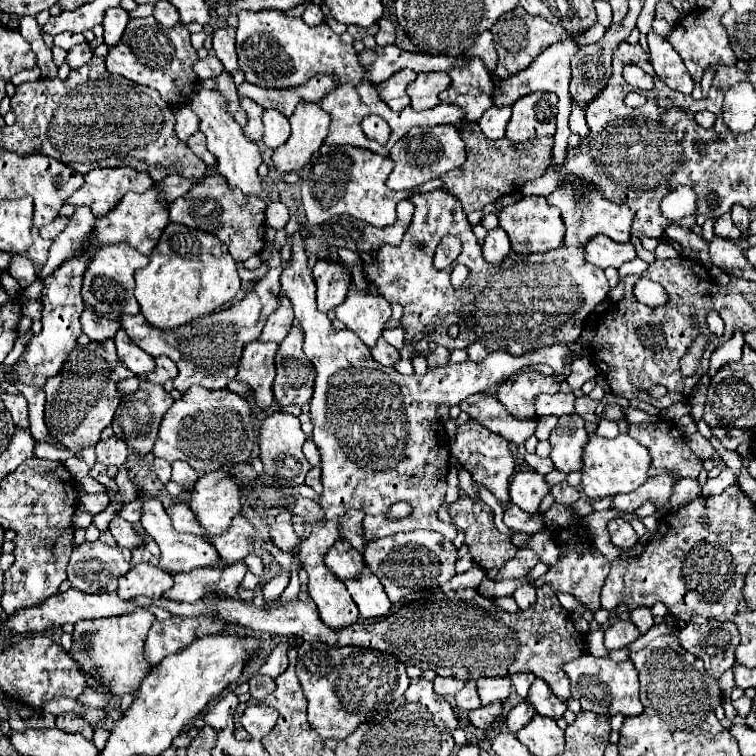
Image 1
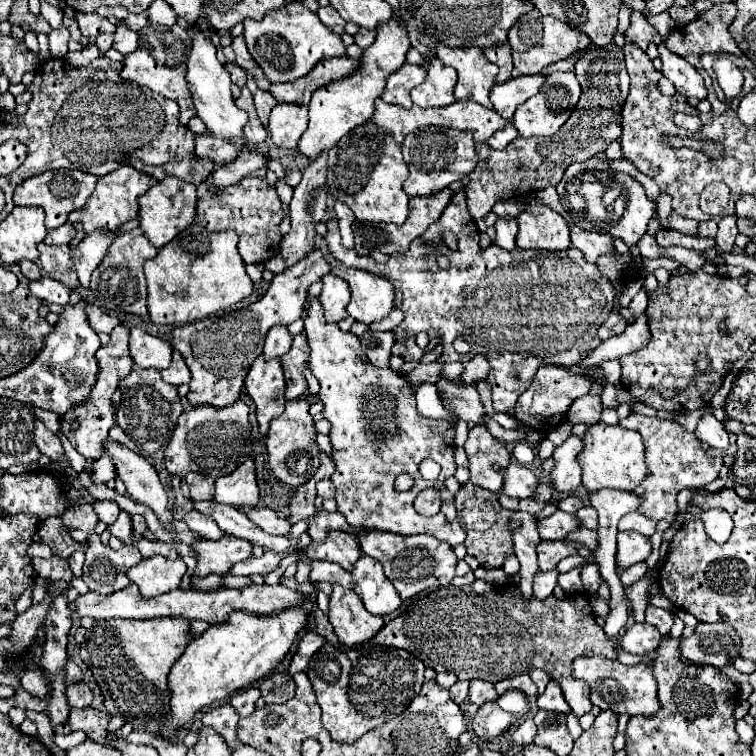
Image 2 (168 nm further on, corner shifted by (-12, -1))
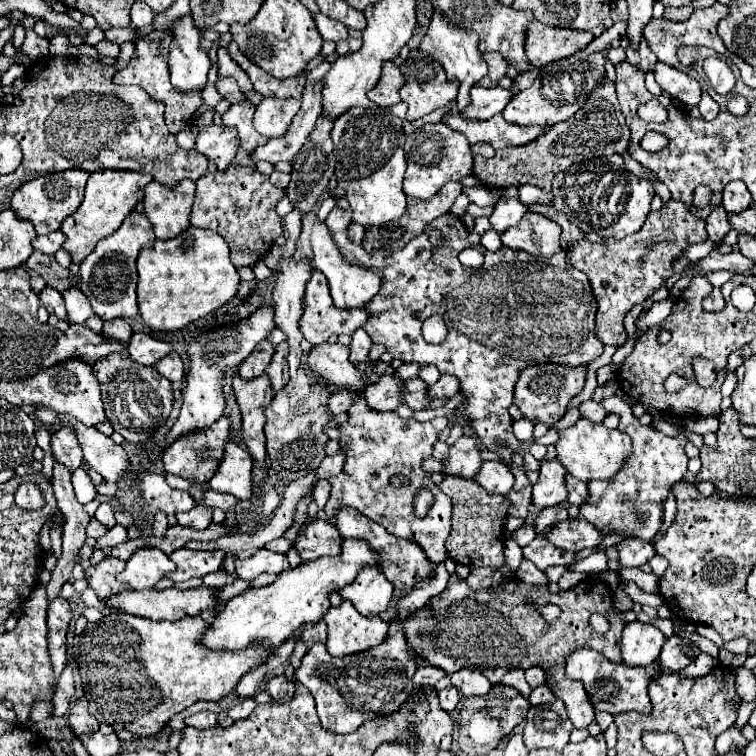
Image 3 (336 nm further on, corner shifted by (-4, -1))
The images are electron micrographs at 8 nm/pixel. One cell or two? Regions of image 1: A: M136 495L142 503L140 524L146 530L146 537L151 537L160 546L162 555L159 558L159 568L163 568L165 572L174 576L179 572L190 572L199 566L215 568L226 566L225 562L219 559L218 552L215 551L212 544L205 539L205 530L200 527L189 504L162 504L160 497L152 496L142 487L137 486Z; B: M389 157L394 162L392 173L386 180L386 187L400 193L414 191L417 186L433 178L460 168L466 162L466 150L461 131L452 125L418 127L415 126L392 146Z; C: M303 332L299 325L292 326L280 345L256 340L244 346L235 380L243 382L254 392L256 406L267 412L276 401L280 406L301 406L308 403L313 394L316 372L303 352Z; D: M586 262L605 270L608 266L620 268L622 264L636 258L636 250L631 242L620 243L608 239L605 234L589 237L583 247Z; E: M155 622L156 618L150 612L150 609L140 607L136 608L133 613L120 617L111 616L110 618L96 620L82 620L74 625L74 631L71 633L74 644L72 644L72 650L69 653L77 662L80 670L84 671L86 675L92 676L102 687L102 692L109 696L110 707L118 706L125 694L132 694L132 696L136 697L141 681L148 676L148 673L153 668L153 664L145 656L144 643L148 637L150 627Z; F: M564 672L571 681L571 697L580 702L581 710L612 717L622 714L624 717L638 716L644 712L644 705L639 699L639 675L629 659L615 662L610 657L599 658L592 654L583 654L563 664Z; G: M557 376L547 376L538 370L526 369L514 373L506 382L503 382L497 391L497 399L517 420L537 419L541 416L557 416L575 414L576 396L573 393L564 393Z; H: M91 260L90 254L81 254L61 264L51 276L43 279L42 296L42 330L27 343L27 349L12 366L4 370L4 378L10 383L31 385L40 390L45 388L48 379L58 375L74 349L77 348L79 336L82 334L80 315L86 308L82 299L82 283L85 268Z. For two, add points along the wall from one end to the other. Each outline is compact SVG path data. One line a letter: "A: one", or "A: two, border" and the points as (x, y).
A: two, border (166, 505), (164, 507), (165, 513), (171, 524), (178, 531), (204, 537)
B: one
C: two, border (279, 345), (274, 355), (272, 392), (275, 400)
D: one
E: one
F: one
G: two, border (561, 391), (555, 393), (543, 392), (534, 400), (537, 417)
H: one

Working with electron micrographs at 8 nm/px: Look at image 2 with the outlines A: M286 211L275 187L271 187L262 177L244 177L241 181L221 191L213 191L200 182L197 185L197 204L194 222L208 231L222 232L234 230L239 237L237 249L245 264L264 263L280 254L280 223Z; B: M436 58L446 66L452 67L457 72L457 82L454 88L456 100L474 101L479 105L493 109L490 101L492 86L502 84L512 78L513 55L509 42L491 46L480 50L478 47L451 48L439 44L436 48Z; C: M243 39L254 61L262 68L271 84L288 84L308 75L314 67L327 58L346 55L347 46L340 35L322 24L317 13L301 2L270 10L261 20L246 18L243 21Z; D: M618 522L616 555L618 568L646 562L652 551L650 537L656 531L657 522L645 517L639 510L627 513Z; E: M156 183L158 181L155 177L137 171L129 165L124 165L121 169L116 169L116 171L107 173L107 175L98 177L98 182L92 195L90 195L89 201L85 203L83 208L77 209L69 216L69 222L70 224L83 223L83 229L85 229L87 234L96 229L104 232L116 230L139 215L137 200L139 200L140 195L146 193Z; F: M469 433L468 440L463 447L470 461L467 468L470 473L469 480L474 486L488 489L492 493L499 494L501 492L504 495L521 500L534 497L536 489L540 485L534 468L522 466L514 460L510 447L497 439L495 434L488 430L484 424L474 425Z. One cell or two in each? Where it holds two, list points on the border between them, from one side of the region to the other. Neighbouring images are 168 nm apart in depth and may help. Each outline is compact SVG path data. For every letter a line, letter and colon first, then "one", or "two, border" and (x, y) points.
A: one
B: two, border (483, 50), (483, 54), (498, 69), (495, 77), (496, 83)
C: one
D: two, border (619, 532), (624, 529), (631, 529), (649, 537)
E: one
F: two, border (513, 458), (504, 469), (501, 491)

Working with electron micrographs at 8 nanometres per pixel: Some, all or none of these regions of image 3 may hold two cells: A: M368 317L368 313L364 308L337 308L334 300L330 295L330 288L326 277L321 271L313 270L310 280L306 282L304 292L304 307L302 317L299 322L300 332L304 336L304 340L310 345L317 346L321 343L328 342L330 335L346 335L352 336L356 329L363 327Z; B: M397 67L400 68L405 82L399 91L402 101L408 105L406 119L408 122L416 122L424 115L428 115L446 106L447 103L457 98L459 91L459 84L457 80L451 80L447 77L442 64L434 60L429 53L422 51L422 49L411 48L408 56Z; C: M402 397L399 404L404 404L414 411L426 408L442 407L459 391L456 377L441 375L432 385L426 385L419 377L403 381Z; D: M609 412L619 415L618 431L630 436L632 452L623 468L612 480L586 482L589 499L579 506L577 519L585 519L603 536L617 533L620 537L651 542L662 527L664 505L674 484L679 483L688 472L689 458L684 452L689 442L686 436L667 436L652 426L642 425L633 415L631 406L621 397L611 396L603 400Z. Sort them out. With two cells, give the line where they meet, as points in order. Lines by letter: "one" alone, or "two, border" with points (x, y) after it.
A: one
B: one
C: two, border (429, 386), (427, 393), (432, 398), (444, 397), (447, 400)
D: one

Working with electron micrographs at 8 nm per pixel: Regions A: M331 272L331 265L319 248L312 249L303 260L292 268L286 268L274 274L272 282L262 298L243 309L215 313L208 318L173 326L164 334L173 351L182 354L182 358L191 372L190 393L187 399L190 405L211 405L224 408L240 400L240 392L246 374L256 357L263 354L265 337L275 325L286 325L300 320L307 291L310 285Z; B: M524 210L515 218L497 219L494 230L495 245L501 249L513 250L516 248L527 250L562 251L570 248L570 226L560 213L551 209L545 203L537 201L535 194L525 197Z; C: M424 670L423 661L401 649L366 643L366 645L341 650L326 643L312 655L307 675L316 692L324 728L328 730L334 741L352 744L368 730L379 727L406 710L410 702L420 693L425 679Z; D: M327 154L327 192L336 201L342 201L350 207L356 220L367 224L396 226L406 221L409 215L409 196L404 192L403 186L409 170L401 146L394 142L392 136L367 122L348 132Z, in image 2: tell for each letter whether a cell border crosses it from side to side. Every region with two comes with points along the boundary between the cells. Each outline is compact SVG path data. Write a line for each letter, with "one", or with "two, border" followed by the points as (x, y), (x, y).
A: one
B: two, border (515, 218), (517, 225), (515, 244), (517, 247)
C: one
D: one

